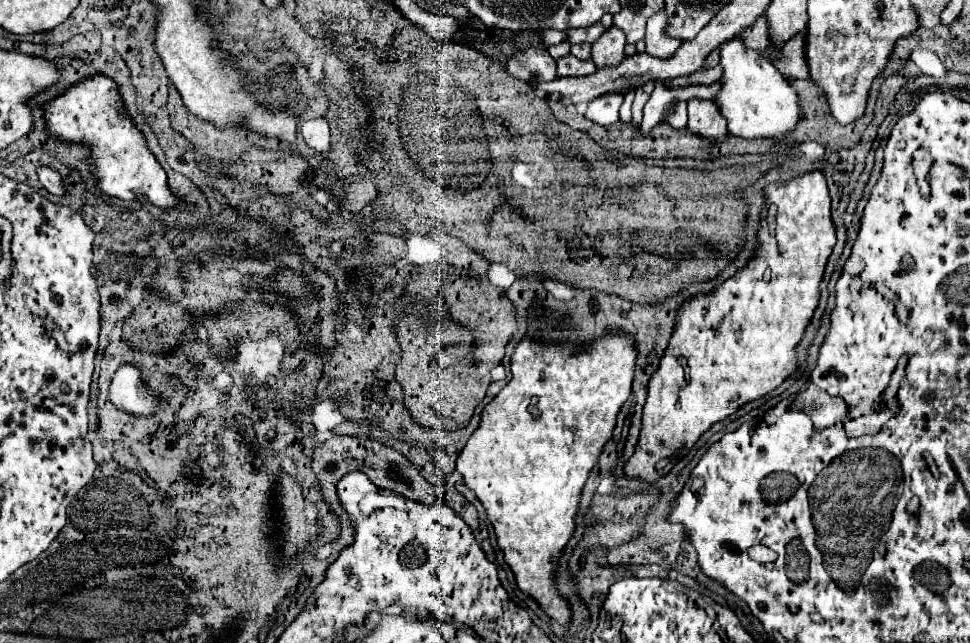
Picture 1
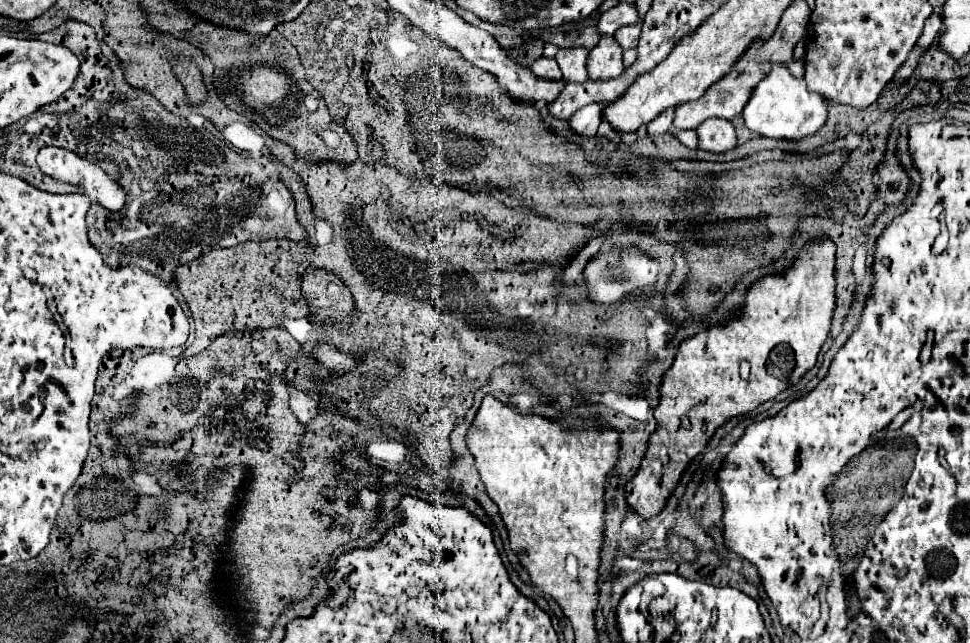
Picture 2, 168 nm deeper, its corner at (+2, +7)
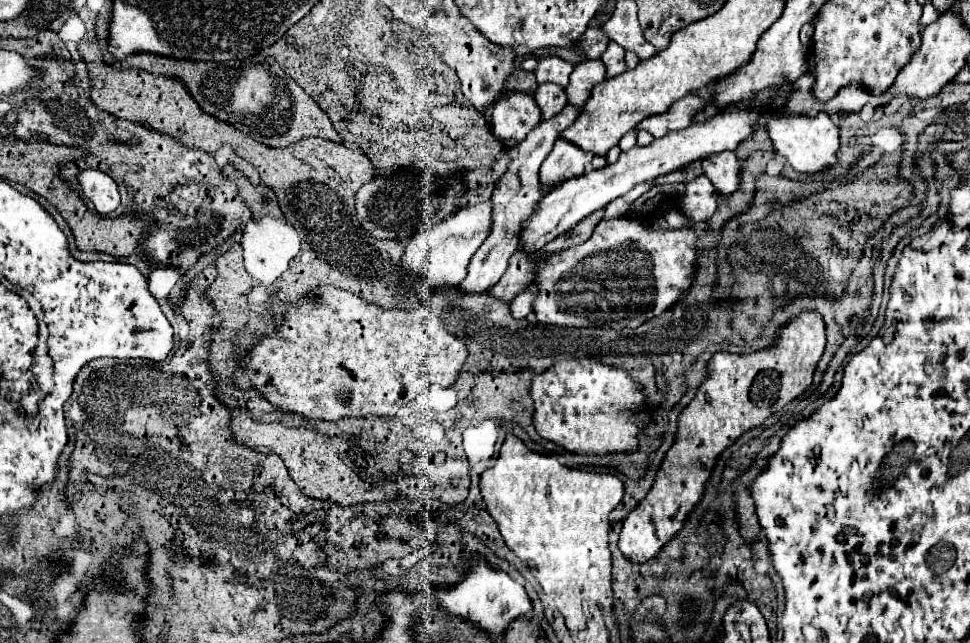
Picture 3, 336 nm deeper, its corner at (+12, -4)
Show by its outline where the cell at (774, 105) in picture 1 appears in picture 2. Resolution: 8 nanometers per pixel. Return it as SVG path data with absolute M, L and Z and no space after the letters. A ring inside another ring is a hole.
M773 65L759 85L749 93L749 101L743 107L745 127L753 133L773 139L803 139L821 129L827 119L827 101L819 93L811 93L805 87L805 79L793 77L785 67Z

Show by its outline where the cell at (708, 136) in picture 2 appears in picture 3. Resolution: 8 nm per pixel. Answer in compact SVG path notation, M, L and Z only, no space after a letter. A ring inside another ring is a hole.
M735 152L713 154L701 160L701 166L719 196L729 196L739 190L739 160Z

